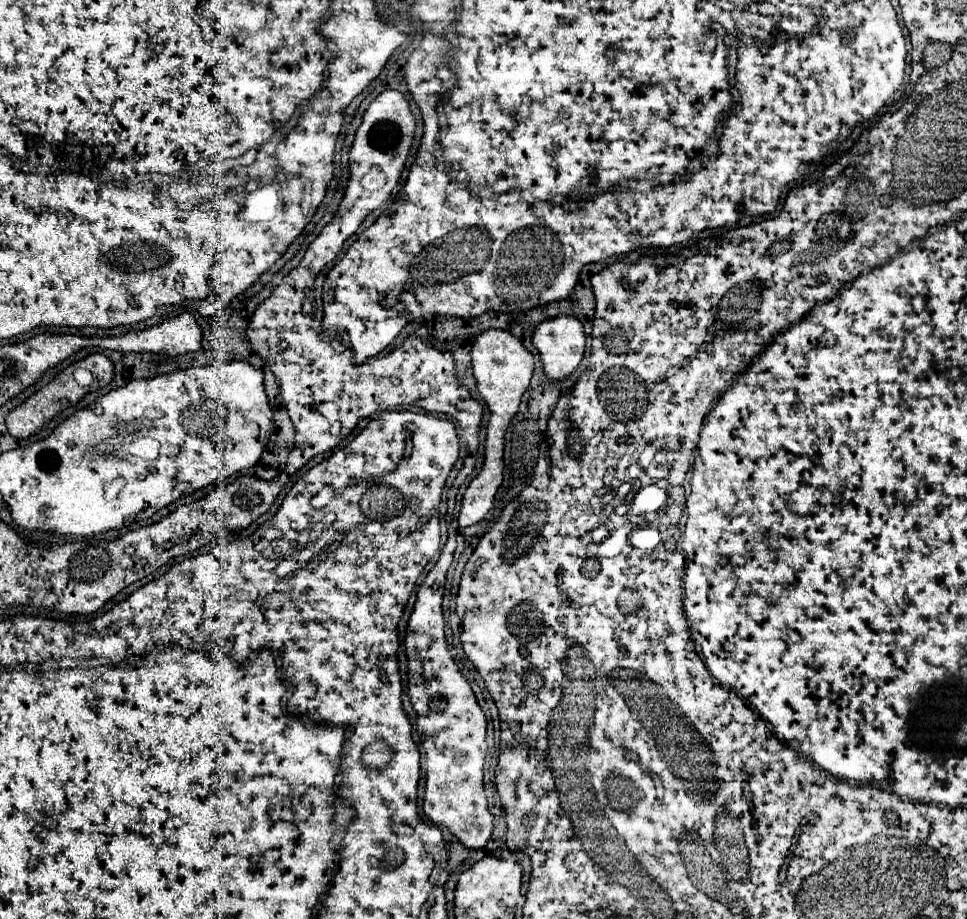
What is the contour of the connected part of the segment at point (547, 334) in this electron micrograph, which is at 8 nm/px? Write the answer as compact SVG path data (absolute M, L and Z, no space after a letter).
M556 316L544 320L532 336L534 346L540 352L540 360L548 380L566 380L582 362L586 346L584 326L574 316Z

